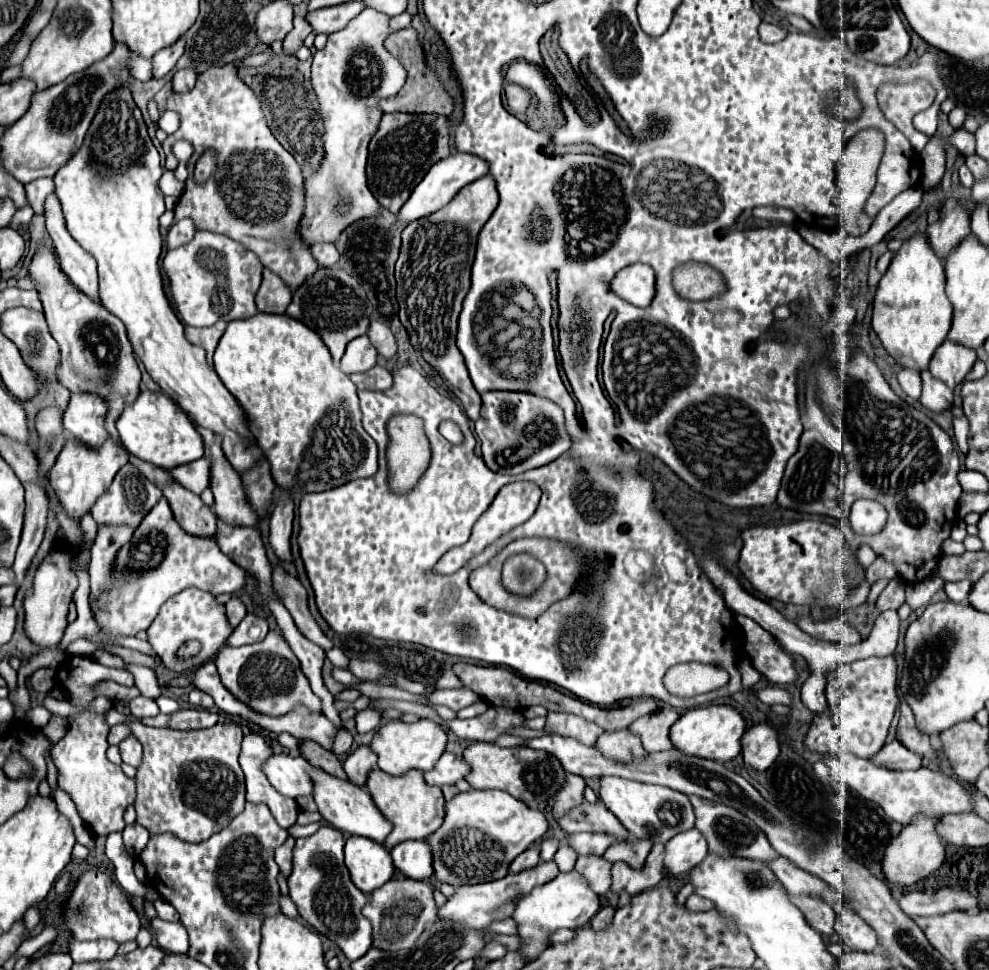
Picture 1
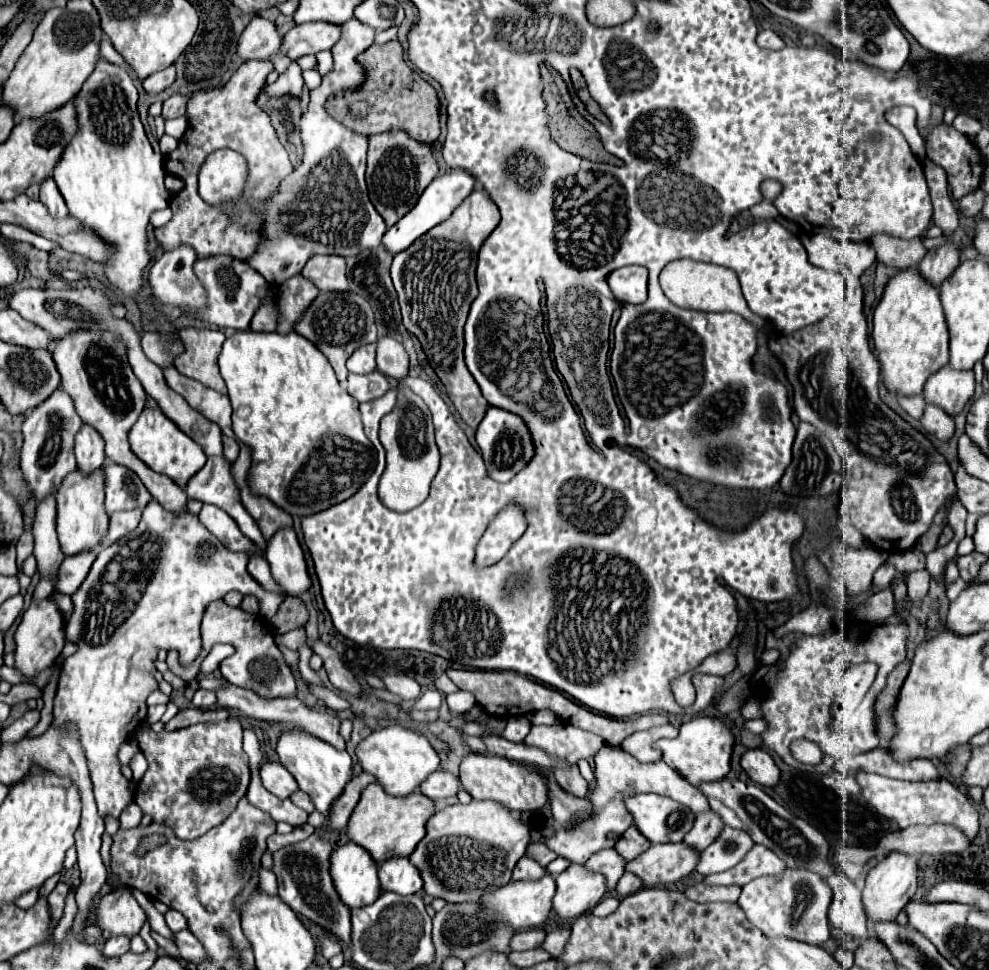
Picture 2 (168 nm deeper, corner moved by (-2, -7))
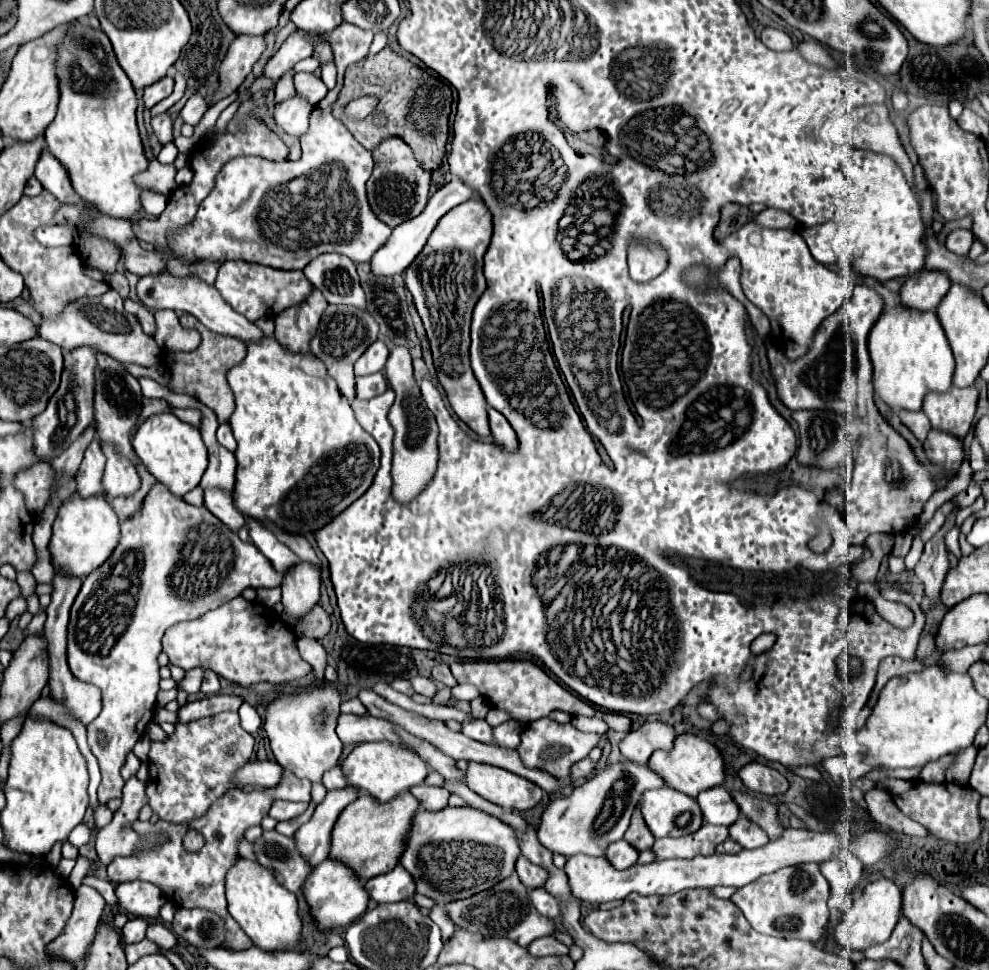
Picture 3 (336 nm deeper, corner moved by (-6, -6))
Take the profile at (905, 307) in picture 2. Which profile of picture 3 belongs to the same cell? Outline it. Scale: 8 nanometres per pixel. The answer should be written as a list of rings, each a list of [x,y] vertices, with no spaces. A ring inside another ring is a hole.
[[[890,308],[886,310],[880,320],[874,324],[870,338],[868,338],[868,350],[872,358],[872,384],[874,392],[882,398],[884,404],[890,408],[898,410],[920,410],[922,400],[926,392],[946,392],[946,388],[952,386],[952,372],[954,372],[954,356],[948,346],[948,340],[944,336],[944,330],[934,314],[930,312],[920,312],[920,310],[910,310],[910,308]]]

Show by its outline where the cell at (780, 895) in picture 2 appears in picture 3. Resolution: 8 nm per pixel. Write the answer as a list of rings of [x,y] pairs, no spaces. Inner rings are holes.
[[[798,864],[760,876],[758,880],[738,888],[730,900],[742,910],[752,928],[762,934],[816,942],[820,940],[824,926],[828,922],[828,896],[830,886],[826,878],[820,874],[818,864]]]

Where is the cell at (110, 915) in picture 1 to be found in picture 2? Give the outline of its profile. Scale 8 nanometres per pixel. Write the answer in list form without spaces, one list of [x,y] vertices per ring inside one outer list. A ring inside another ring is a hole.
[[[130,889],[112,891],[98,901],[96,925],[102,929],[102,939],[124,935],[132,939],[140,933],[146,921],[144,909],[132,897]]]

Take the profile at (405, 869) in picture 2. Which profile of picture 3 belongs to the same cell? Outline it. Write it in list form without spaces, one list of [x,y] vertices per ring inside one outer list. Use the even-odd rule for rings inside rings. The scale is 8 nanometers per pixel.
[[[396,866],[394,870],[390,870],[386,874],[366,880],[364,888],[366,888],[368,896],[378,904],[380,902],[384,904],[384,902],[412,900],[414,890],[416,890],[412,876],[402,866]]]

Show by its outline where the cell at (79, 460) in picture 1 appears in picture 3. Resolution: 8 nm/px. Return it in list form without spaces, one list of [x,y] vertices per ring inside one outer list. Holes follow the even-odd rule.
[[[72,494],[72,498],[62,504],[54,522],[54,532],[48,544],[52,566],[62,568],[62,572],[70,572],[70,576],[84,580],[88,572],[94,572],[94,568],[100,568],[106,558],[110,558],[114,548],[118,546],[118,540],[120,520],[106,498],[80,498],[78,494]]]

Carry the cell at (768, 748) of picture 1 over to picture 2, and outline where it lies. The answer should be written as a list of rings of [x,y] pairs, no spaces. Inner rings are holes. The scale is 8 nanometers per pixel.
[[[748,749],[742,755],[742,769],[748,773],[748,777],[754,783],[760,783],[764,787],[772,787],[778,783],[780,769],[776,767],[774,759],[764,749]]]

